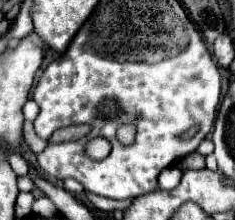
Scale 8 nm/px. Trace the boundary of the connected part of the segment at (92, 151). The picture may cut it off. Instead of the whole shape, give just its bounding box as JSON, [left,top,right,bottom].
[85,137,111,160]

